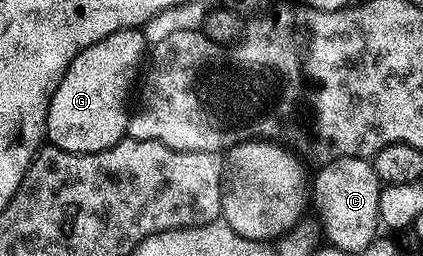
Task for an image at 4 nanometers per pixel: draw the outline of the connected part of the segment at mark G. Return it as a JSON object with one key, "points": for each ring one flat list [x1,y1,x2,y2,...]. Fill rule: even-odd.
{"points":[[124,28,120,32,112,32,106,38,94,42,94,46,82,49,74,58,74,62,70,62,58,90,54,90,52,95,48,107,47,143,51,147,61,148,67,152,101,152,125,139,130,115,128,91,135,80,137,83,138,73,141,71,140,59,143,56,145,59,146,41,140,28]]}

